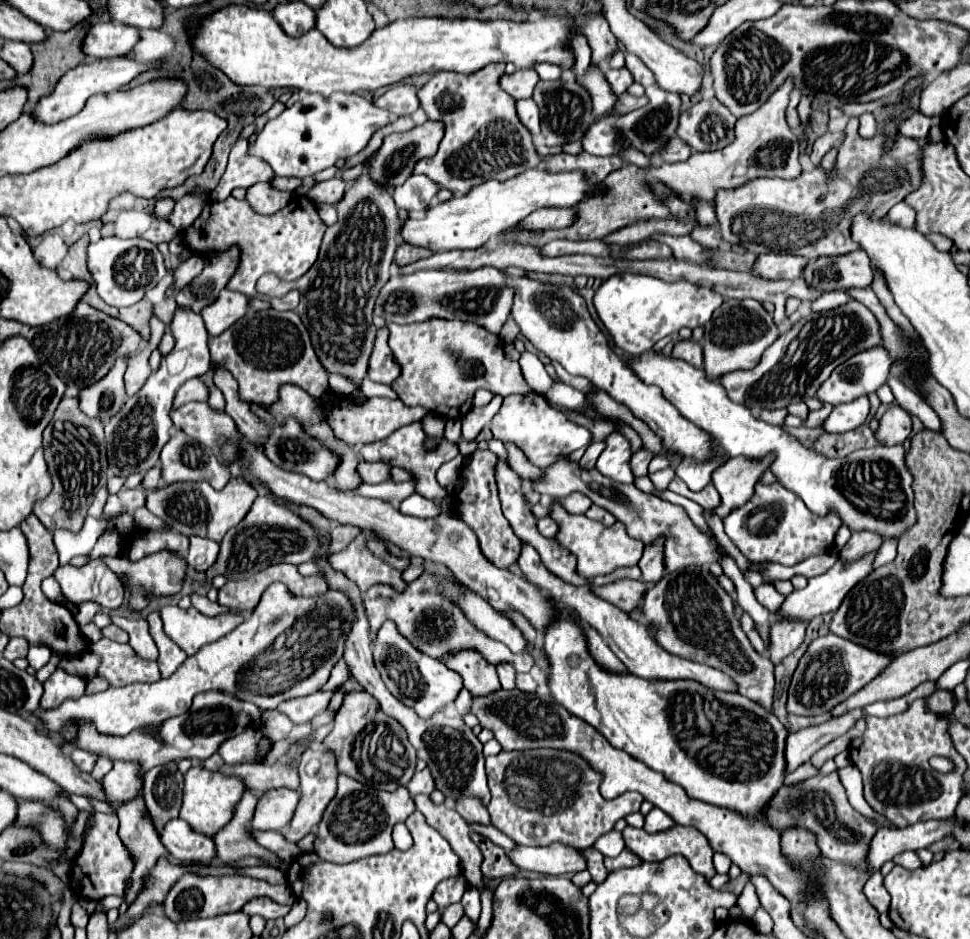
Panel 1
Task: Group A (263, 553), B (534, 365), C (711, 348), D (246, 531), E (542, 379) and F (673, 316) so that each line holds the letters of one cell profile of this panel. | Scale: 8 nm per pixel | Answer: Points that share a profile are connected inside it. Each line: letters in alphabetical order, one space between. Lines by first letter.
A D
B E
C
F

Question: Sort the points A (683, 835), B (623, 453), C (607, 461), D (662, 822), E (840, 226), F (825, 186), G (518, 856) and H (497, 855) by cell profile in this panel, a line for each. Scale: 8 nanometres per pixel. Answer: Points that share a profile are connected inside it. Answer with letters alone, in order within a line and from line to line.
A
B C
D
E F
G
H

